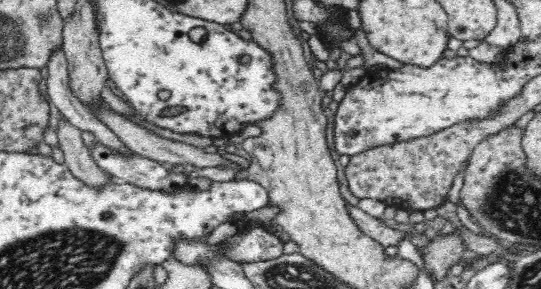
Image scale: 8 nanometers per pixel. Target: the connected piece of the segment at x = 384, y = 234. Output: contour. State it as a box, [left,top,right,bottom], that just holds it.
[346,201,413,248]

